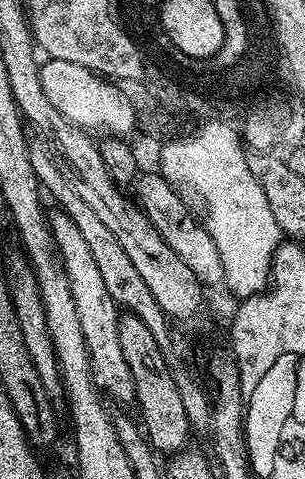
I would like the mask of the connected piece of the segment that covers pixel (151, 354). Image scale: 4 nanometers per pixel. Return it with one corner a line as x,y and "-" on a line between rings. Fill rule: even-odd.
125,312
120,315
119,345
123,347
123,356
127,359
127,368
131,368
131,377
135,380
136,409
141,409
143,433
149,439
150,446
158,455
176,455
182,451
191,431
187,412
183,412
183,399
179,396
179,388
175,388
173,366
167,355
155,344
155,336
135,315

